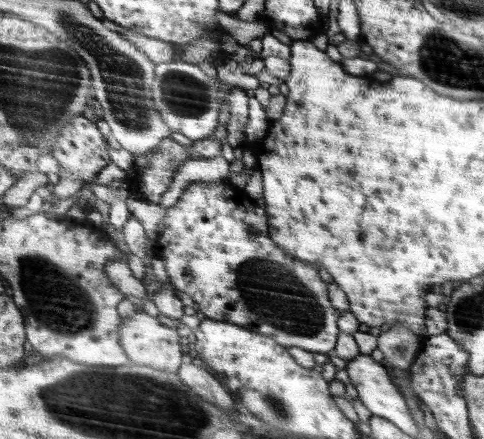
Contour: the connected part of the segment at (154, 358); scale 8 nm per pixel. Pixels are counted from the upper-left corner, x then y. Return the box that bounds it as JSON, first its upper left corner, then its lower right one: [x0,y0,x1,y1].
[120,311,182,372]

